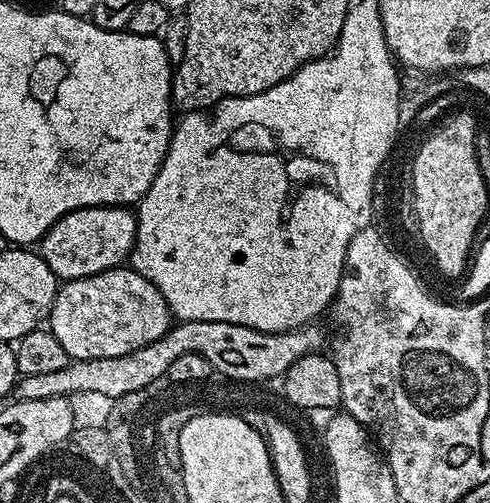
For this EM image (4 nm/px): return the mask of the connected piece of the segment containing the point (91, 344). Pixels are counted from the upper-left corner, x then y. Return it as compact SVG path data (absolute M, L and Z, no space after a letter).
M130 265L114 267L105 273L97 273L93 277L66 280L60 286L57 297L53 301L49 330L57 341L61 341L65 353L72 359L92 359L93 357L125 357L125 353L133 353L145 345L161 338L173 325L173 316L165 297L153 285L153 281L145 281L141 273L137 273Z

